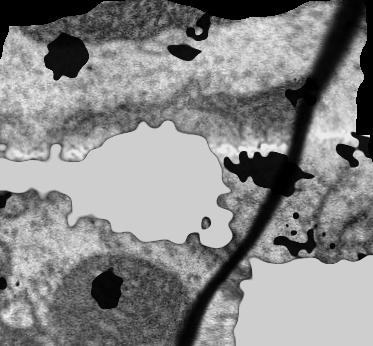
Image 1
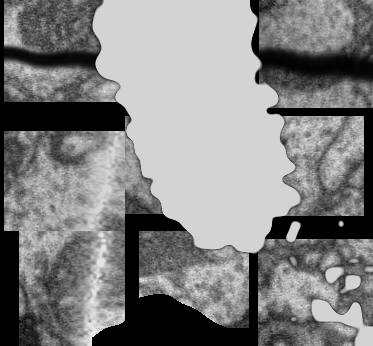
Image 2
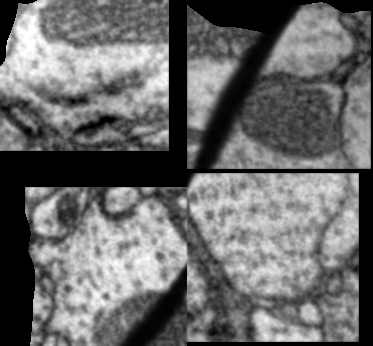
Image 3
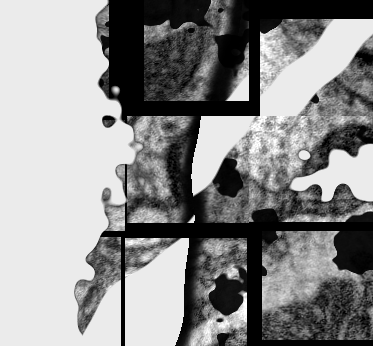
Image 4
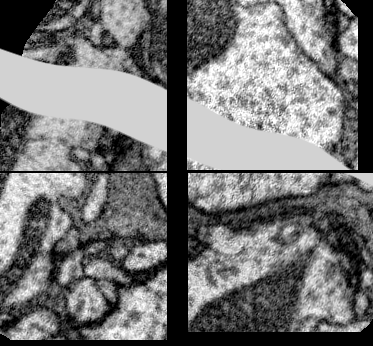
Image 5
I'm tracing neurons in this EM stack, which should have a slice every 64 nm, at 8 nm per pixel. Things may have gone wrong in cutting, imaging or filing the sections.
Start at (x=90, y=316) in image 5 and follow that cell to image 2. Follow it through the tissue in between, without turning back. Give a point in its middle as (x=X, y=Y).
(x=72, y=146)

